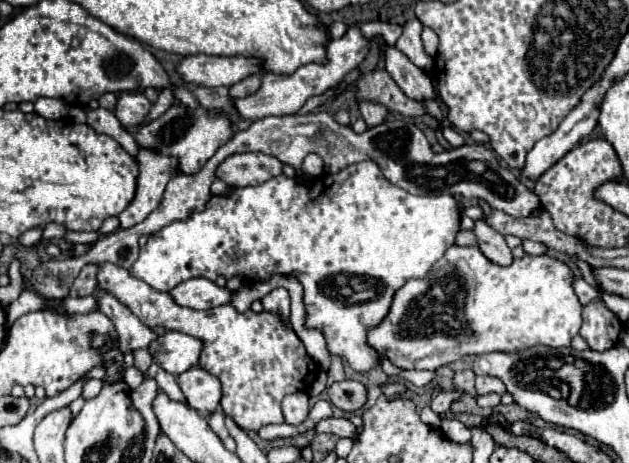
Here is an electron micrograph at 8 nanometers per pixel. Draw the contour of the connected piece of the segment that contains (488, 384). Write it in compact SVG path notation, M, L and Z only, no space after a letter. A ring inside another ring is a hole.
M476 377L476 391L478 395L486 395L486 393L506 393L506 385L498 379L498 377Z

